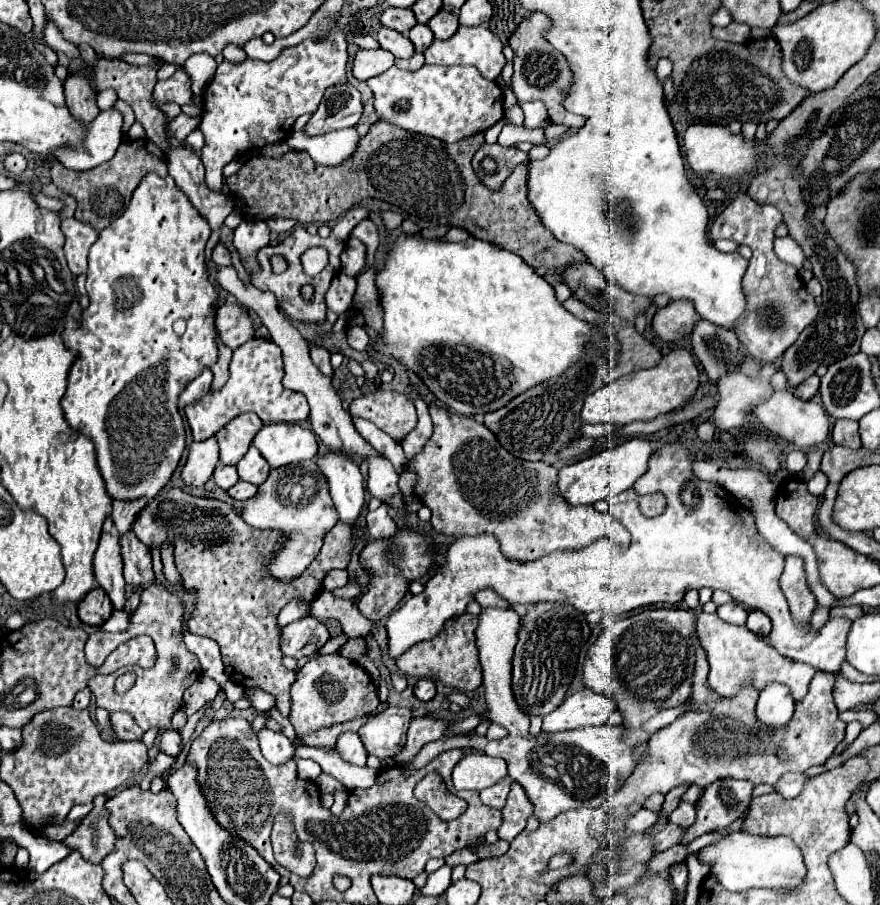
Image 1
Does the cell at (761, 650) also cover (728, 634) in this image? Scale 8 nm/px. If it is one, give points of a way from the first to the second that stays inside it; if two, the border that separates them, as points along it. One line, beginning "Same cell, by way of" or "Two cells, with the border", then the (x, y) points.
Same cell, by way of (745, 638)

